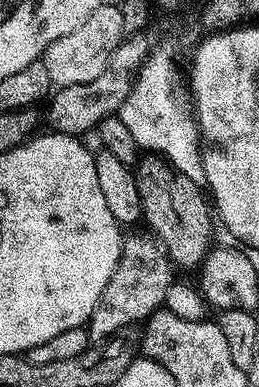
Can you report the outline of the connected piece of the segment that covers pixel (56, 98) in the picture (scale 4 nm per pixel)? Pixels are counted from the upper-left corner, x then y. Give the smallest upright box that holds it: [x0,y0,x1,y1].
[47,34,150,138]

